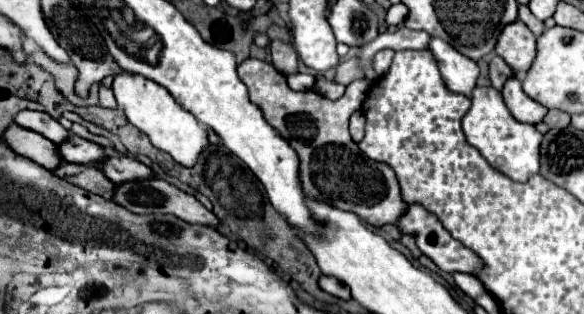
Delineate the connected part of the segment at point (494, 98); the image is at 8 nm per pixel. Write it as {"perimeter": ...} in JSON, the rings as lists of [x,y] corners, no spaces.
{"perimeter":[[[476,87],[474,89],[472,107],[468,109],[468,113],[462,119],[462,131],[466,135],[466,141],[472,147],[476,147],[494,169],[498,169],[512,181],[524,183],[534,173],[538,173],[542,133],[538,133],[534,125],[518,123],[510,115],[510,111],[502,99],[502,93],[498,89],[494,89],[494,87]]]}

